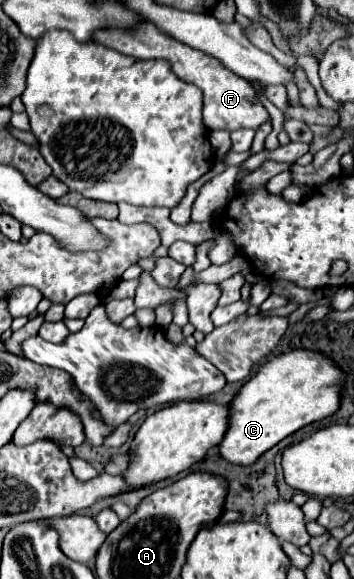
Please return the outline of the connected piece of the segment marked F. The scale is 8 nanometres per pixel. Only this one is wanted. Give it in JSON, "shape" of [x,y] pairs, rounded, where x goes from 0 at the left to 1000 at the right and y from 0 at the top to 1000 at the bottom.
{"shape":[[[424,40],[407,43],[384,43],[384,50],[362,50],[362,57],[350,57],[350,50],[277,50],[271,64],[260,64],[260,71],[288,74],[311,85],[328,85],[350,95],[384,98],[384,102],[469,102],[486,112],[486,123],[531,143],[548,143],[554,150],[571,154],[576,161],[576,212],[588,223],[644,223],[644,226],[667,226],[689,219],[706,223],[729,223],[746,209],[763,206],[757,192],[746,188],[746,181],[734,178],[723,157],[712,154],[712,147],[684,136],[667,133],[667,126],[633,119],[633,112],[621,112],[605,98],[554,88],[497,67],[486,67],[480,60],[463,60],[452,50],[441,50]]]}

